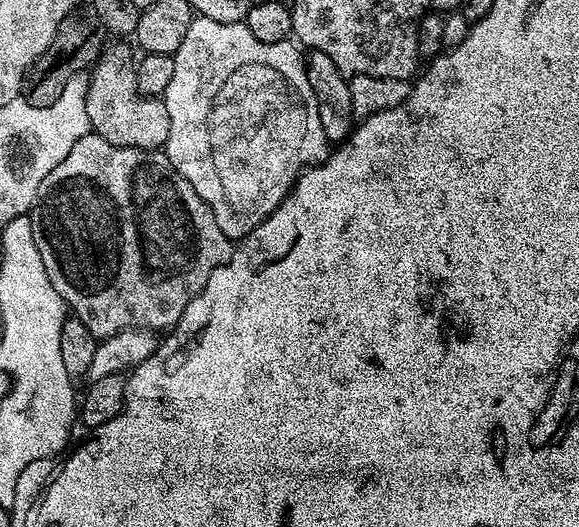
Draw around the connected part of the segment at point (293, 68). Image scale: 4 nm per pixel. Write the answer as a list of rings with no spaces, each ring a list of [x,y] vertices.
[[[196,16],[190,22],[190,30],[186,30],[186,38],[182,38],[182,46],[178,46],[178,50],[172,56],[174,74],[170,78],[170,86],[166,86],[162,97],[170,114],[170,134],[168,141],[164,143],[163,151],[170,158],[174,170],[178,170],[178,174],[182,174],[182,178],[186,178],[186,182],[190,182],[194,190],[198,190],[198,198],[202,198],[202,202],[210,206],[222,234],[226,234],[233,242],[243,240],[246,234],[250,234],[250,230],[266,222],[266,218],[270,218],[270,214],[278,210],[278,206],[295,186],[300,173],[328,158],[330,141],[322,130],[322,121],[318,118],[318,102],[314,98],[314,90],[310,90],[306,60],[302,52],[300,56],[299,51],[301,52],[301,49],[291,39],[269,44],[258,42],[258,38],[254,38],[254,34],[250,34],[250,30],[243,23],[210,22],[210,18]]]

